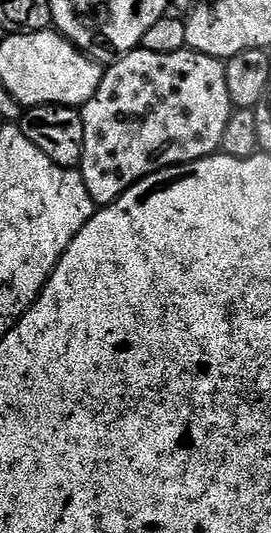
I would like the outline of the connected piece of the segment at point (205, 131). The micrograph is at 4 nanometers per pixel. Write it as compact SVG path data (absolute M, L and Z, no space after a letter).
M140 48L114 61L104 69L95 95L81 107L85 148L77 169L85 180L85 188L89 188L89 196L99 208L117 201L126 190L133 188L133 184L150 174L211 157L219 150L221 135L233 109L225 81L224 59L186 48L177 52L149 52Z

